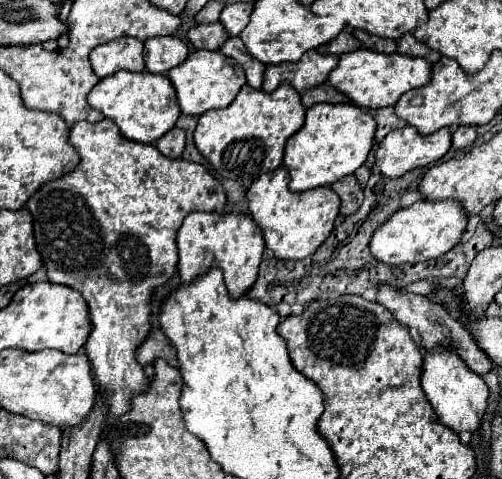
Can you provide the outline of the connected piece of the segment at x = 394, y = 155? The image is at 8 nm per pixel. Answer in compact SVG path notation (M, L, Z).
M403 127L397 131L391 131L377 147L375 151L375 165L379 167L379 171L389 177L389 179L397 179L401 175L405 175L411 169L417 167L425 167L429 163L439 161L451 147L451 131L449 129L441 129L435 131L433 135L419 135L413 127Z

